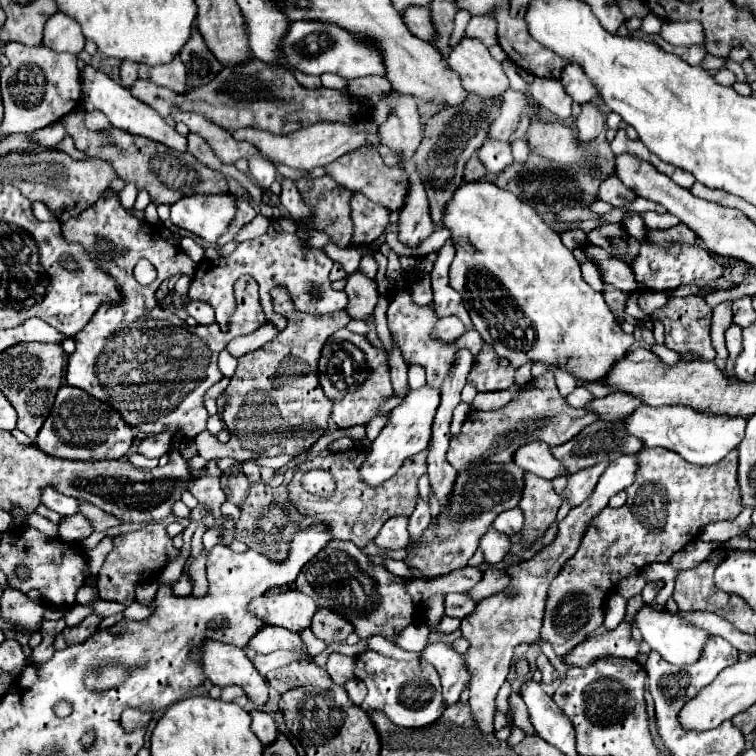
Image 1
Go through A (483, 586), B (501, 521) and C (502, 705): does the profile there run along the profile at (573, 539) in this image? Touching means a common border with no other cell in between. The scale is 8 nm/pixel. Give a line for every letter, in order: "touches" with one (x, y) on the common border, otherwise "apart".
A: touches (500, 590)
B: apart
C: touches (497, 693)

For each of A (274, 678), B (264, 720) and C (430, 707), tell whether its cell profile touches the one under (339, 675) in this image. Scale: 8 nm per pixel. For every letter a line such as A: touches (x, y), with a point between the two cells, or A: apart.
A: touches (330, 676)
B: apart
C: touches (353, 666)

